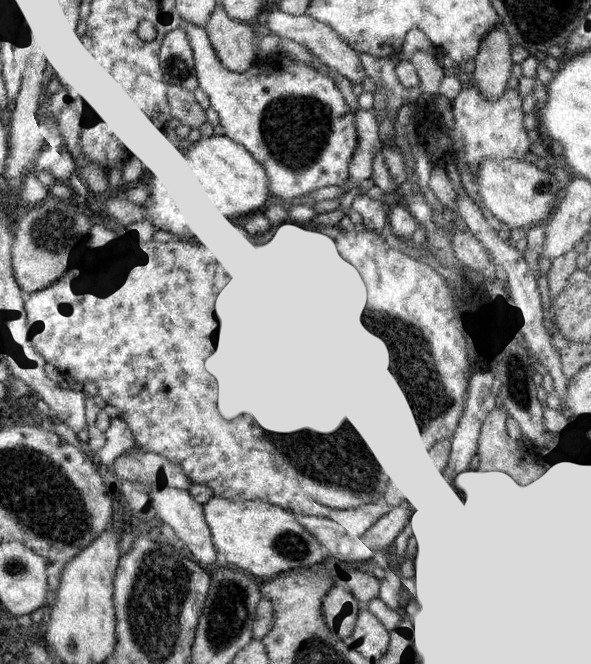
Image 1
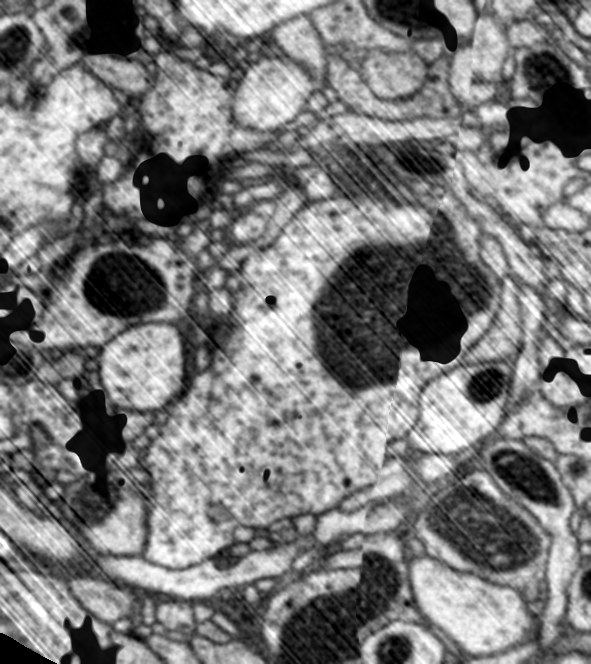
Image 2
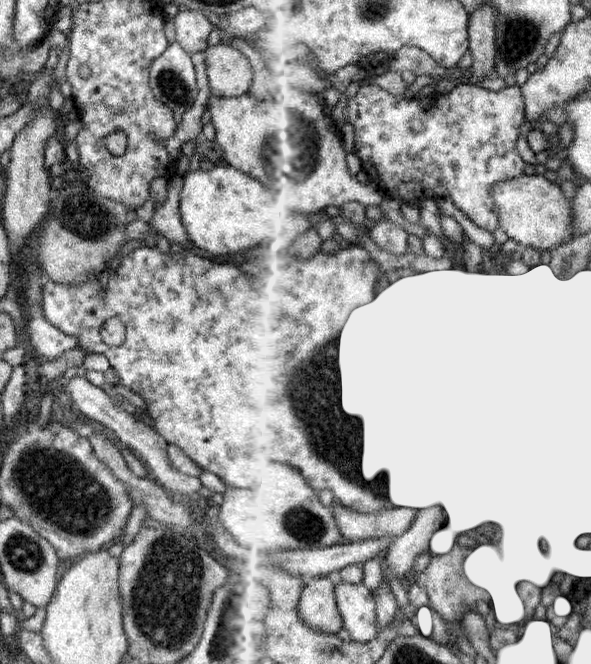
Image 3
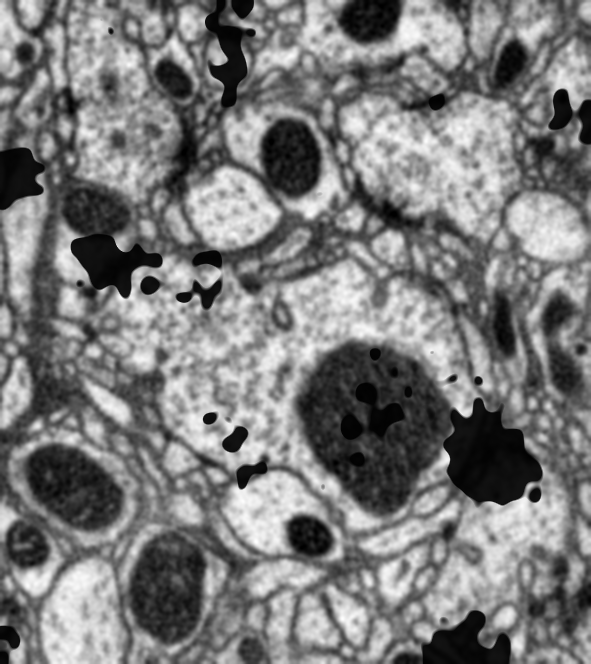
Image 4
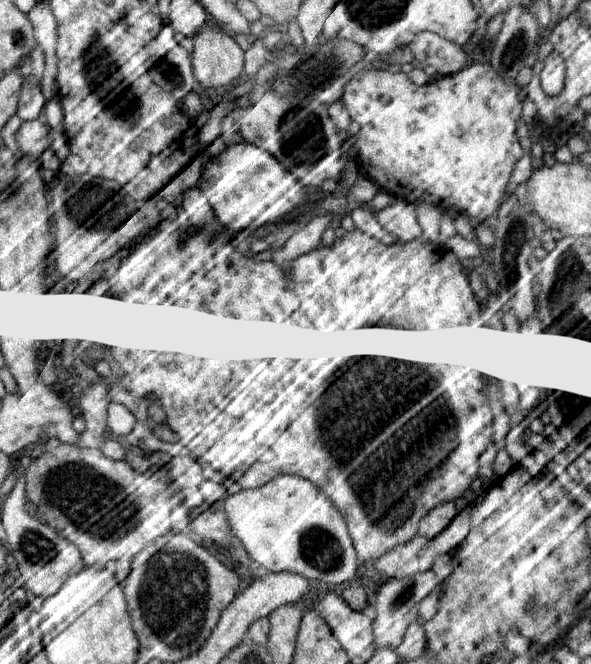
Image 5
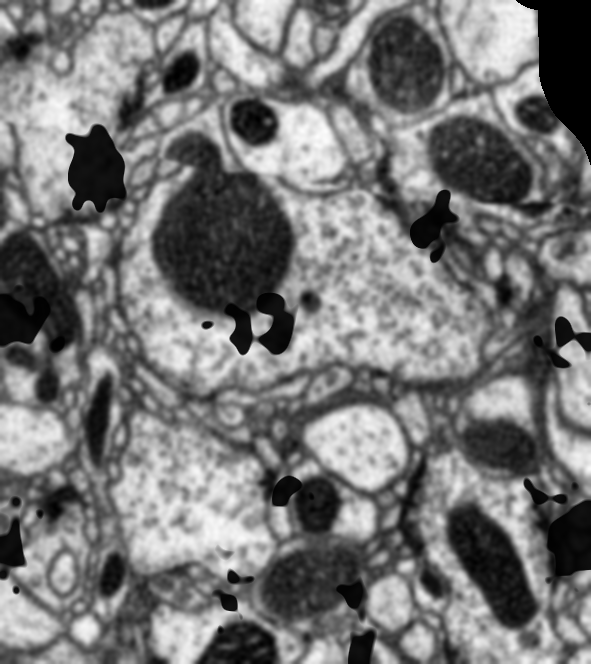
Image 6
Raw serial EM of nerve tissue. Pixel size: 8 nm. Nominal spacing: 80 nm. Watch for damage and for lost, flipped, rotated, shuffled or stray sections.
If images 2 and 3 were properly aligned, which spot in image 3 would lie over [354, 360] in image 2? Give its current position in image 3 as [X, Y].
[306, 385]

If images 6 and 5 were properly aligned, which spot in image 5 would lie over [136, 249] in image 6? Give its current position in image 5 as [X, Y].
[477, 432]

